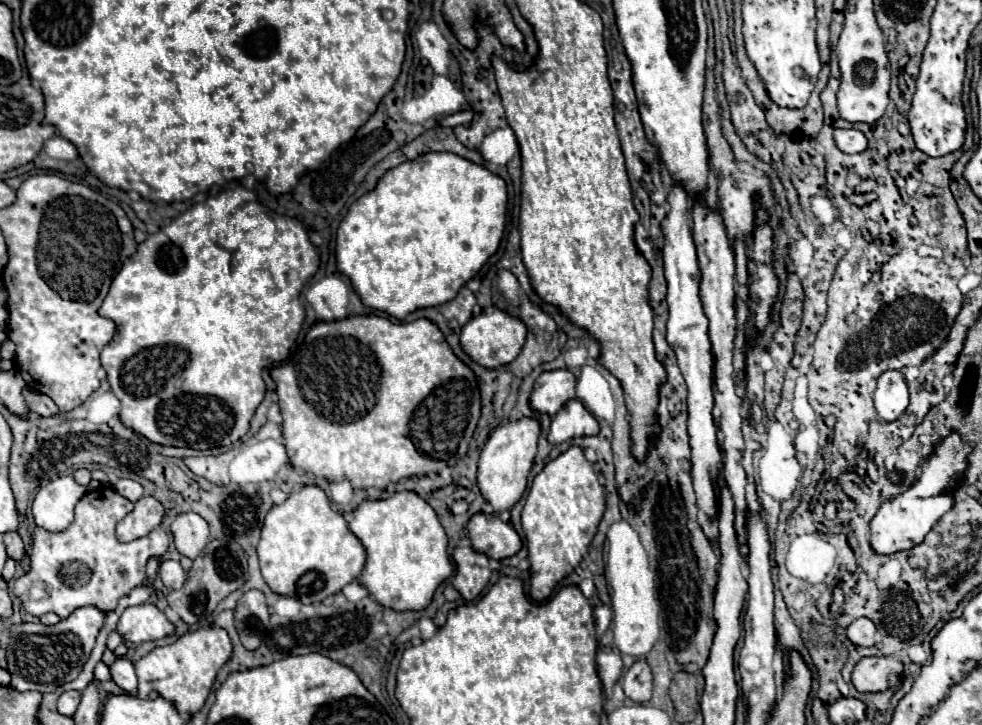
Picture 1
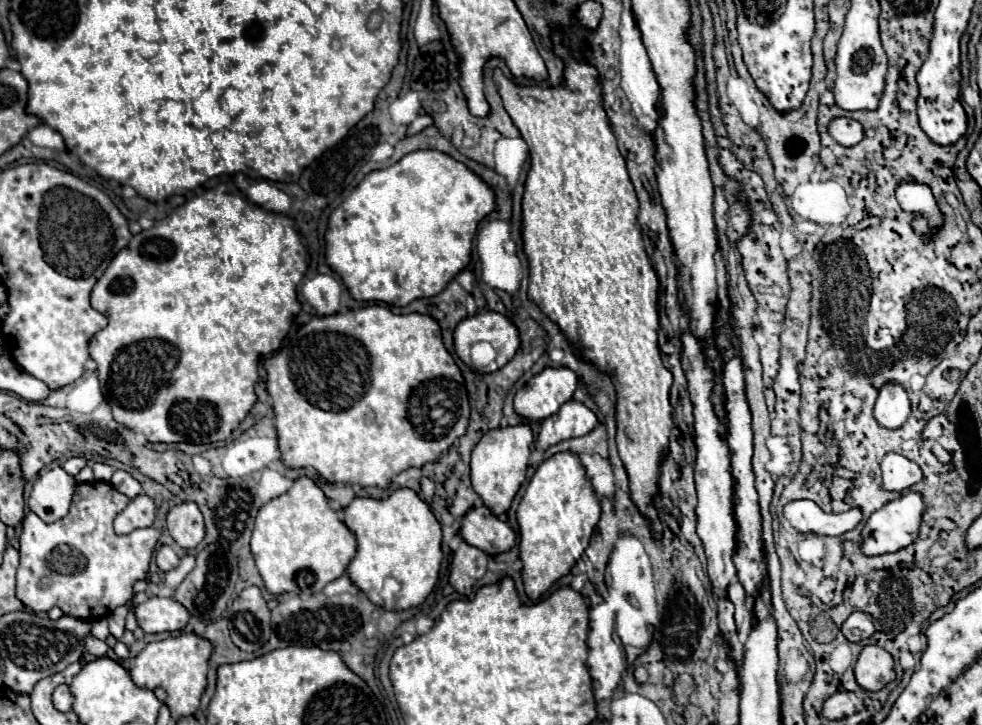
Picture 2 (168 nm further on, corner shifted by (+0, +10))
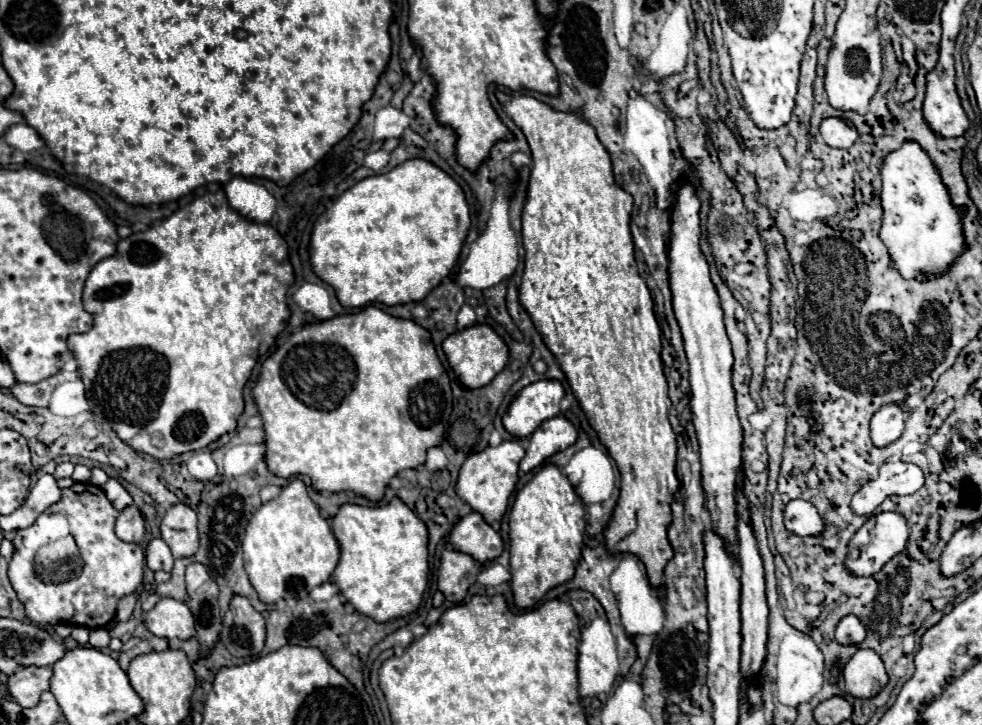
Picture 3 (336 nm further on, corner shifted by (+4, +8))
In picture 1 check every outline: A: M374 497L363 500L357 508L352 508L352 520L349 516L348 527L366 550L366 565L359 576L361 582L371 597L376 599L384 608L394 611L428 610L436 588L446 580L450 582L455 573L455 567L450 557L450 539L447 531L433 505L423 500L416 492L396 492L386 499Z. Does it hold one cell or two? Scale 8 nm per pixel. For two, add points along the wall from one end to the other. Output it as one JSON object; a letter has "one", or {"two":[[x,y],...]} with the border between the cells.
{"A":"one"}

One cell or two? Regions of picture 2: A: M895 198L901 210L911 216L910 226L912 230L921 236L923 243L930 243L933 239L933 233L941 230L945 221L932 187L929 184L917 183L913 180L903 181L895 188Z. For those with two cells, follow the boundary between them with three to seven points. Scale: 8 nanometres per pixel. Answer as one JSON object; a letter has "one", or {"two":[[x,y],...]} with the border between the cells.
{"A":"one"}

